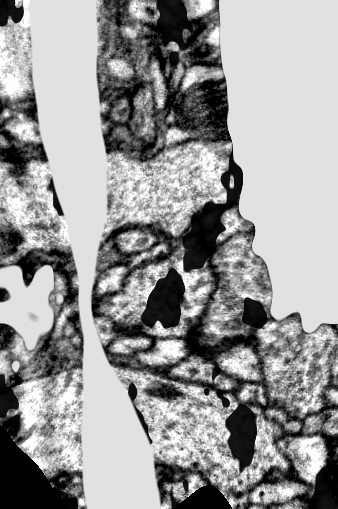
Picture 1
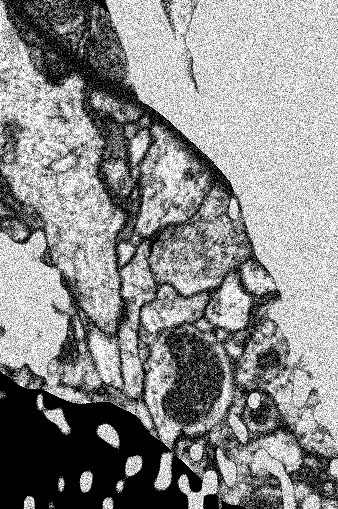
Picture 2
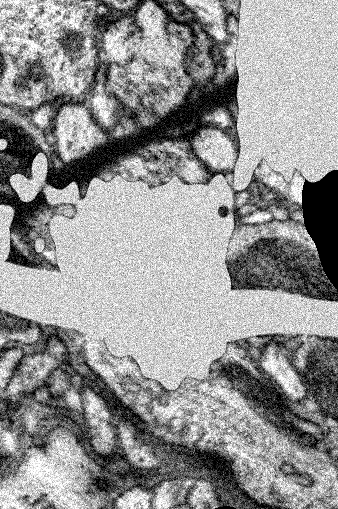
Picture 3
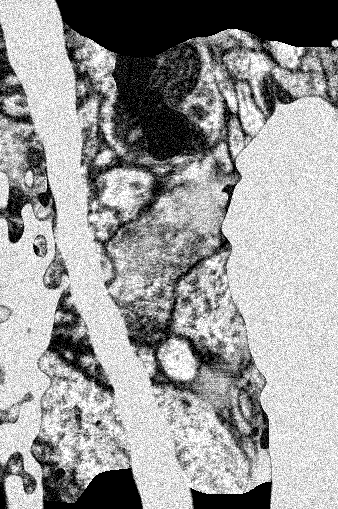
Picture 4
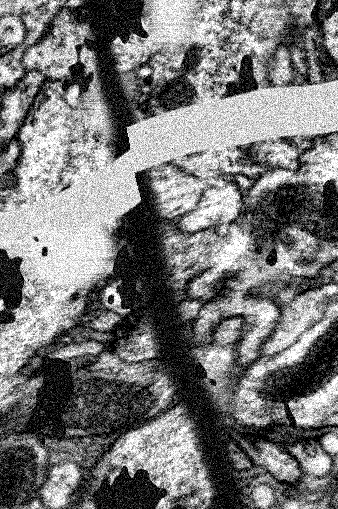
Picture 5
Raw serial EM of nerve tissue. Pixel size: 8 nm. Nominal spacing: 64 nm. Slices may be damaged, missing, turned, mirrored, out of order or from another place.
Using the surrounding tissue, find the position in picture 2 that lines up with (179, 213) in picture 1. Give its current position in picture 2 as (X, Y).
(113, 225)

